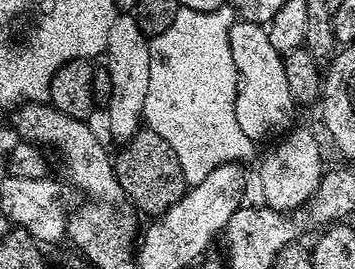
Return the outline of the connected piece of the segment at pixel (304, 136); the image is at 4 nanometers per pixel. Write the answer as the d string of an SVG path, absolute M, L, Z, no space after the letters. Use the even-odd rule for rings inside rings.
M291 127L262 160L262 196L277 212L292 212L314 199L322 185L322 148L306 128Z

